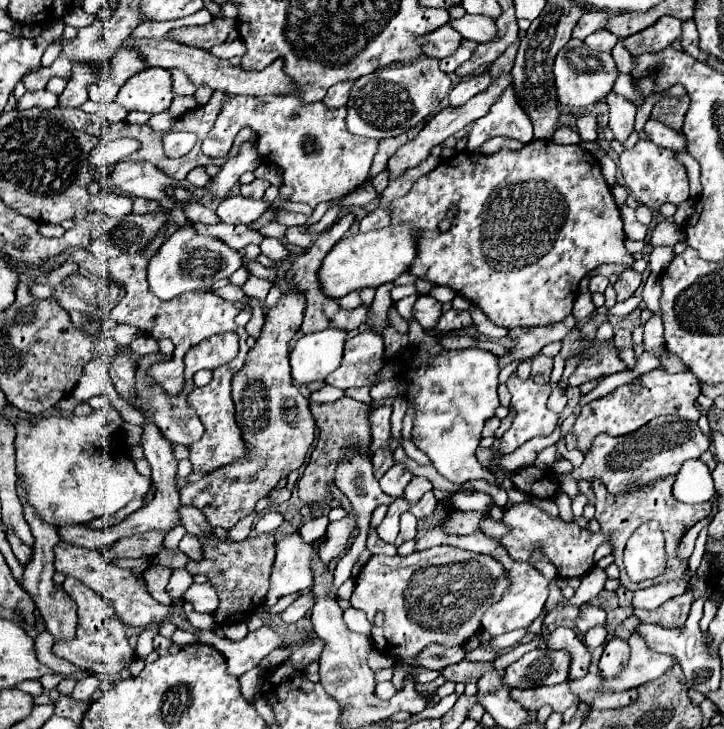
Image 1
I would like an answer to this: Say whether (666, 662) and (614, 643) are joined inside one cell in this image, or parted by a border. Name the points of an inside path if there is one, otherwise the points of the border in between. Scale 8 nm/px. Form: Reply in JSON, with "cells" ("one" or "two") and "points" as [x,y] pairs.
{"cells":"two","points":[[602,680],[612,680],[614,677],[619,677],[619,674],[625,669],[625,666],[627,666],[630,658],[630,646],[628,641]]}

